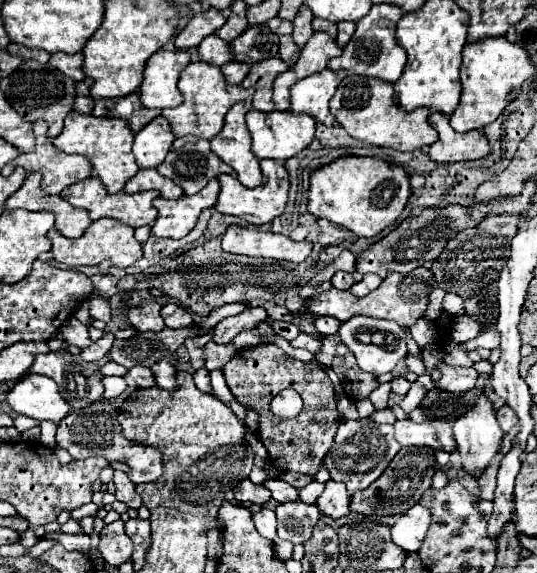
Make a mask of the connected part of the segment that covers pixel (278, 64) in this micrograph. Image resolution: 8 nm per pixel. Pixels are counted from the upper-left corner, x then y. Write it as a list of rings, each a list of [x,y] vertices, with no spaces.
[[[272,56],[266,58],[264,62],[258,62],[250,68],[250,74],[246,76],[246,80],[242,82],[244,88],[254,88],[254,108],[262,110],[262,112],[272,112],[274,110],[274,102],[272,102],[272,82],[274,78],[288,70],[290,66],[280,58],[280,56]]]

